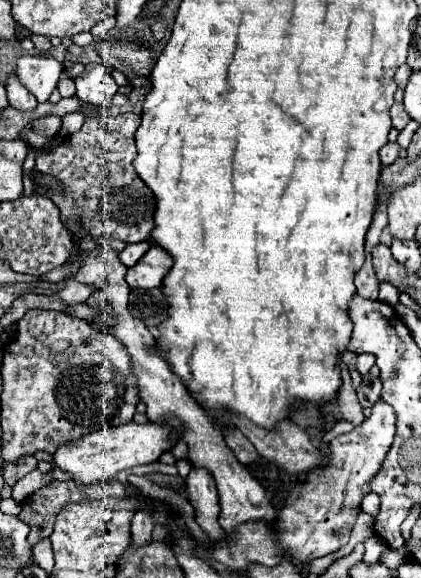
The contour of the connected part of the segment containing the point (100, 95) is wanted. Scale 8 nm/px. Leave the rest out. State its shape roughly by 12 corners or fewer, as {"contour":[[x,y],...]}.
{"contour":[[103,63],[85,65],[75,77],[77,97],[109,105],[117,93],[113,71]]}

